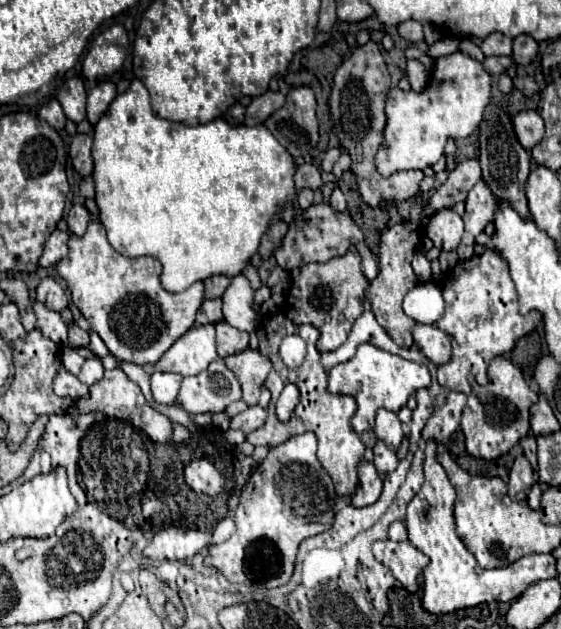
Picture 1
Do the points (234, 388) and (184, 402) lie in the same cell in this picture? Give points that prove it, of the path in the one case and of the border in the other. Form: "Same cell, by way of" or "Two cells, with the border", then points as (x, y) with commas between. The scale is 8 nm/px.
Same cell, by way of (230, 397)

